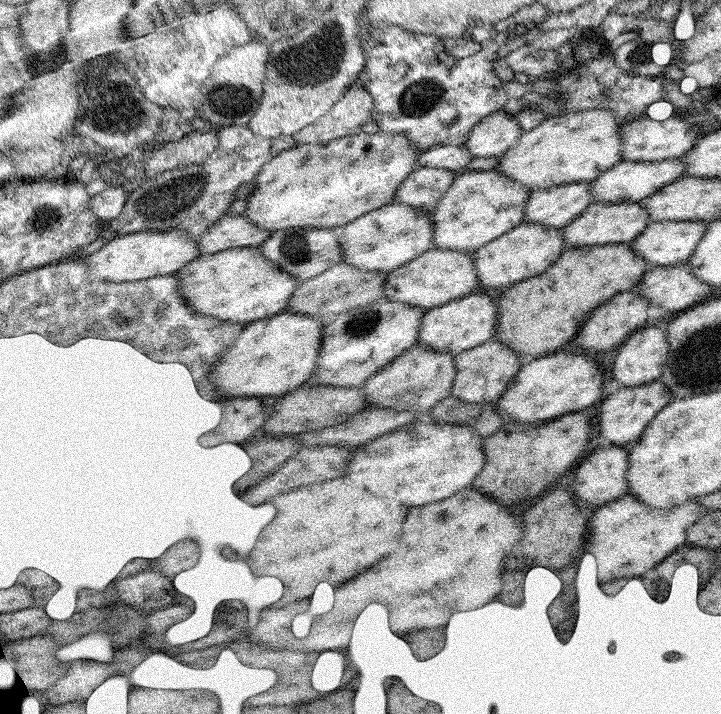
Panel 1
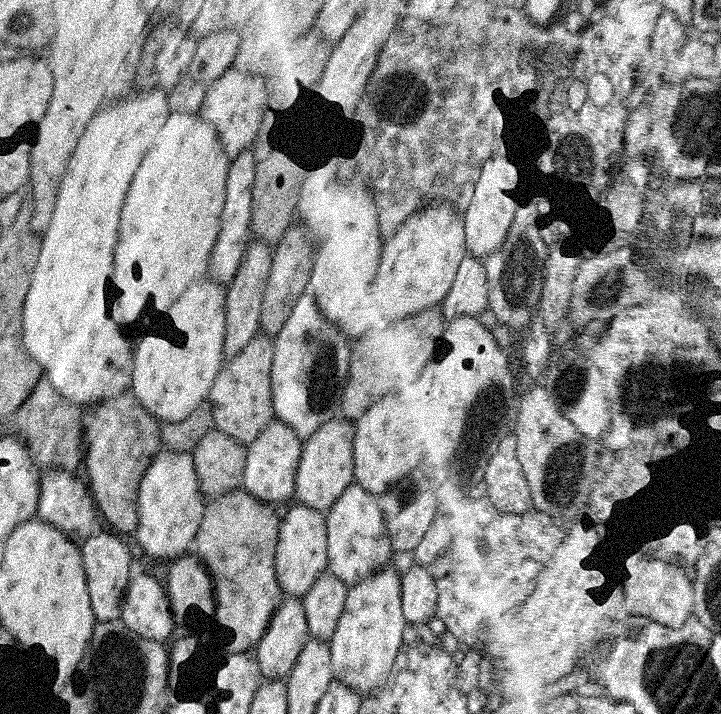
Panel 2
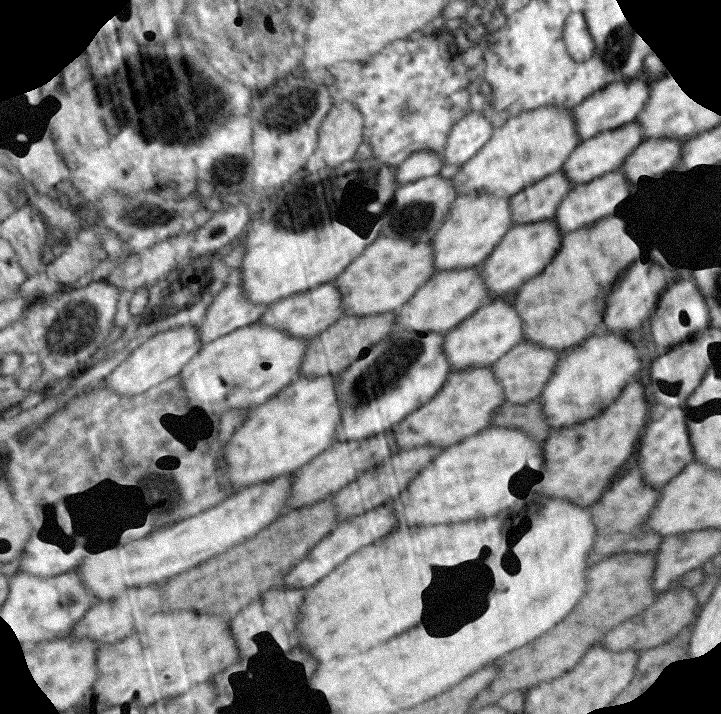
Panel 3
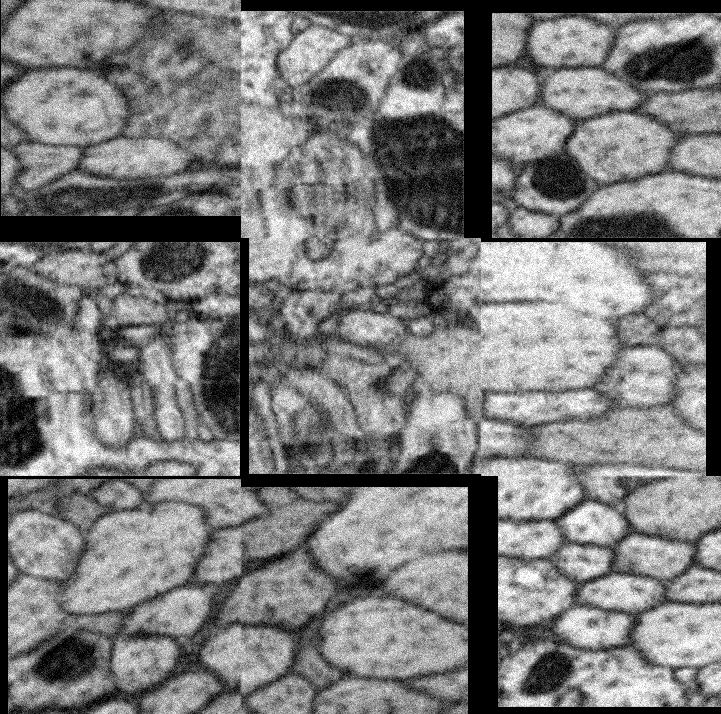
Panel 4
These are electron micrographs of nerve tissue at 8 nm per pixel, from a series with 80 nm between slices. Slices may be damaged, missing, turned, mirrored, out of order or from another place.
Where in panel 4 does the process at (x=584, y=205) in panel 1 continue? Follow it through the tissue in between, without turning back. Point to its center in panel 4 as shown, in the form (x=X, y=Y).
(x=696, y=583)

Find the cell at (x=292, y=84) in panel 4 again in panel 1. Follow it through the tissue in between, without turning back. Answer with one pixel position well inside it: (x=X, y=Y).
(x=356, y=108)

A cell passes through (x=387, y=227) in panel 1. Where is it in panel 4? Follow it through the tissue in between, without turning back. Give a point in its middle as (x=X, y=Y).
(x=621, y=146)

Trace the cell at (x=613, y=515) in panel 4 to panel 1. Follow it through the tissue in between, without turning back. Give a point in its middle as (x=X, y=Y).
(x=664, y=244)

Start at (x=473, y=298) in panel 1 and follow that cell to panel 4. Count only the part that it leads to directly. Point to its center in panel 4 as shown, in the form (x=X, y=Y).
(x=571, y=41)

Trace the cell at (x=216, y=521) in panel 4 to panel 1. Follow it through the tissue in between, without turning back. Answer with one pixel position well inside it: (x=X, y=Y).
(x=627, y=538)

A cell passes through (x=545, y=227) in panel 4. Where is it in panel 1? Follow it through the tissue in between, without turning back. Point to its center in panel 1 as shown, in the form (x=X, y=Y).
(x=457, y=158)

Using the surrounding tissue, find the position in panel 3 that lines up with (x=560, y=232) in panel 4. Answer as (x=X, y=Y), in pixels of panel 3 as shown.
(x=384, y=177)

